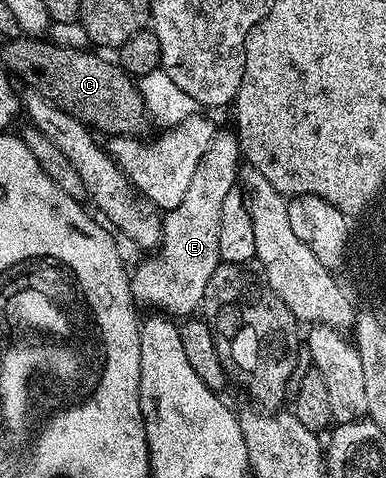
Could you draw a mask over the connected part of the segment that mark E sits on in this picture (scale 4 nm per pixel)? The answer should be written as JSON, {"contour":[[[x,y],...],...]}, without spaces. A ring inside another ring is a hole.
{"contour":[[[218,130],[207,153],[203,153],[203,161],[199,161],[191,176],[191,185],[183,201],[179,201],[175,209],[164,212],[161,245],[157,253],[161,255],[138,262],[132,268],[129,288],[134,303],[142,308],[153,307],[149,309],[156,309],[169,317],[185,317],[200,308],[207,281],[211,281],[211,273],[215,273],[217,266],[222,263],[219,257],[219,216],[223,213],[223,201],[227,193],[238,186],[242,161],[236,134],[232,130]]]}

